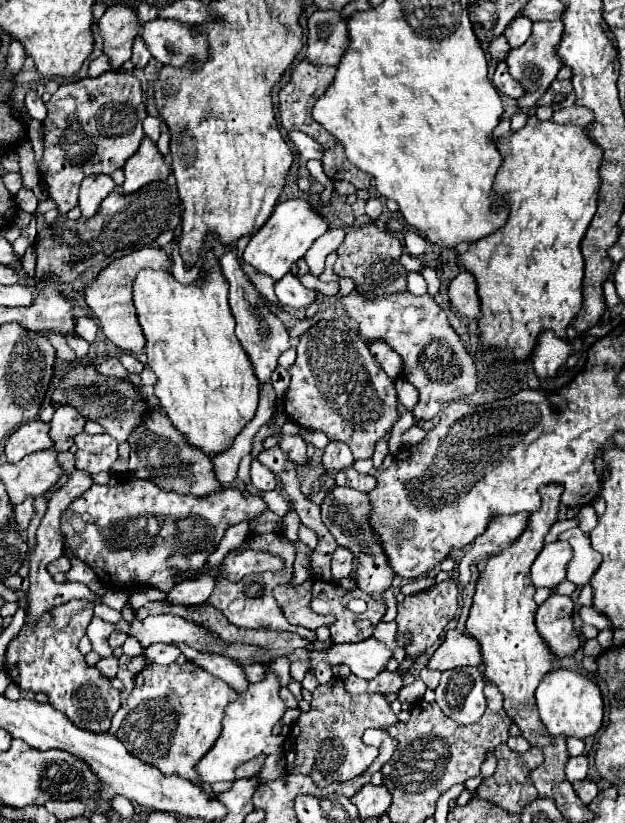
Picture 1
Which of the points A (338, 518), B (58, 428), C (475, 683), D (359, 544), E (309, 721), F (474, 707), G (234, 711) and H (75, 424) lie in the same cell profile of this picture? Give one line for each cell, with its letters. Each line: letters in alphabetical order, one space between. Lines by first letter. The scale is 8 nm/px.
A D
B H
C F
E
G

